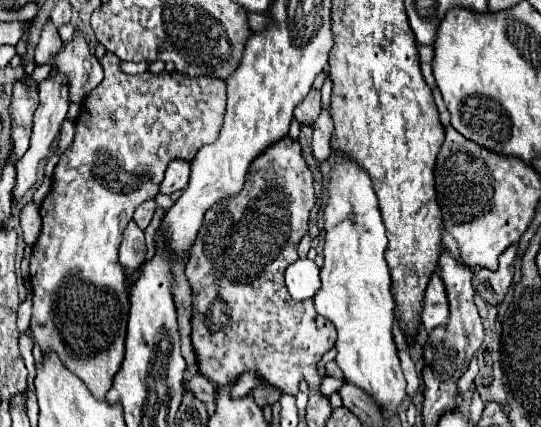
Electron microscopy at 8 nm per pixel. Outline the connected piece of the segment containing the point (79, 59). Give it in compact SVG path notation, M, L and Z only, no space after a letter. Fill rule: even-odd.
M75 31L71 43L63 45L55 61L51 59L49 63L37 66L30 76L35 82L40 83L49 76L53 68L57 68L63 77L67 77L71 103L83 103L83 99L103 79L103 67L97 61L97 57L91 55L89 45L79 31ZM87 67L91 67L91 71L87 71Z

